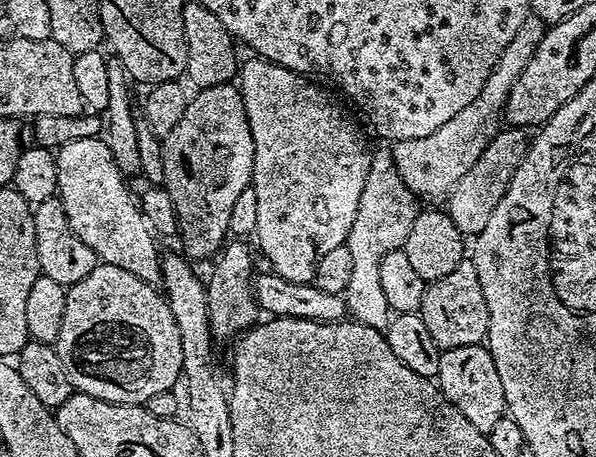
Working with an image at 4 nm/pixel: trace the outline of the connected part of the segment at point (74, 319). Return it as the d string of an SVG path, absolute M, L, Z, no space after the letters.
M96 264L85 279L68 288L65 319L54 346L57 355L61 355L61 363L65 363L72 386L80 393L109 403L146 405L153 395L172 391L181 381L181 331L177 331L177 319L173 319L167 298L156 286L137 279L137 275L129 275L129 271L121 271L121 267Z

